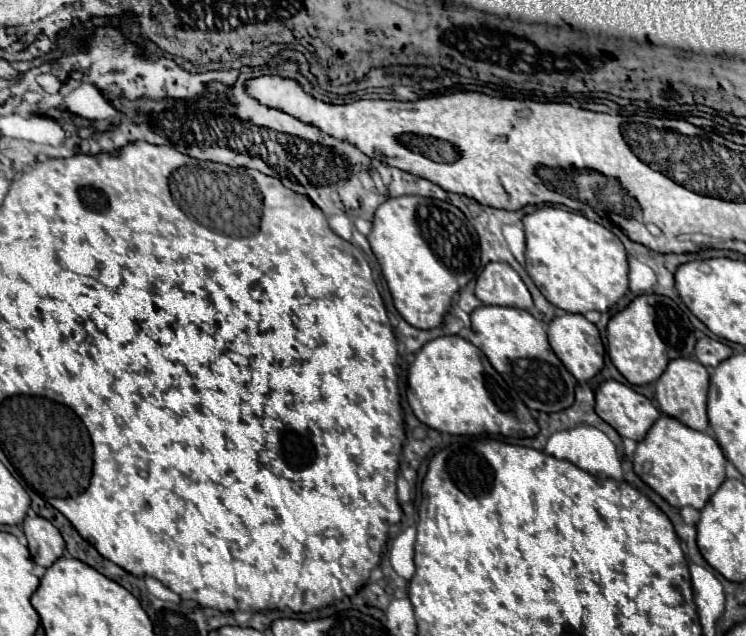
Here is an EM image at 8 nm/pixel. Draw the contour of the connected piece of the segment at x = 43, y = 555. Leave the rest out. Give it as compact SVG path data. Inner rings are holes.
M26 517L22 527L28 539L30 555L36 565L50 567L54 561L58 561L64 555L66 543L60 531L44 517Z

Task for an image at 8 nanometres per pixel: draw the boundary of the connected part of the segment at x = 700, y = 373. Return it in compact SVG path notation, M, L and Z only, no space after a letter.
M674 359L668 363L666 371L654 385L656 389L656 401L662 415L670 415L674 419L680 419L686 423L686 427L694 431L706 431L708 429L708 417L706 417L706 395L708 395L708 371L702 363L692 359Z

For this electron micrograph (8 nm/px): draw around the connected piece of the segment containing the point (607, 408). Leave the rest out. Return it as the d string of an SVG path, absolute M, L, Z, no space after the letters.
M614 379L604 381L598 389L596 413L614 427L620 437L628 437L632 441L642 441L646 431L654 425L654 419L660 415L648 397Z

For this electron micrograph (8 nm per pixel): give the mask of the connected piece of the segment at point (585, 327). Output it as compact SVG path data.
M564 313L560 317L554 317L548 325L548 341L556 357L564 363L564 367L578 379L578 383L590 381L600 369L604 367L604 345L598 335L598 329L586 321L584 315Z

